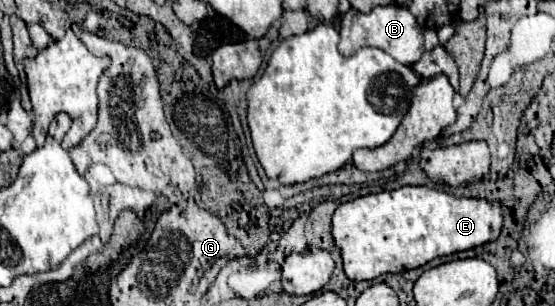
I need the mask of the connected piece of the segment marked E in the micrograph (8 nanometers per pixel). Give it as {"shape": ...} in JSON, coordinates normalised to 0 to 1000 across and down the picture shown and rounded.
{"shape":[[[732,605],[710,624],[645,644],[616,663],[598,709],[598,768],[616,814],[620,886],[631,918],[677,912],[692,892],[750,879],[793,833],[854,814],[894,788],[908,742],[901,657],[818,644],[782,611]]]}

